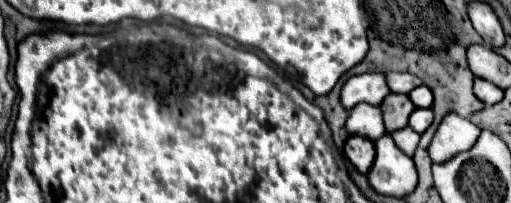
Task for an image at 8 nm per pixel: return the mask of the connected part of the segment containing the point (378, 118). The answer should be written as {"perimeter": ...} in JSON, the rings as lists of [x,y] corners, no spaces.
{"perimeter":[[[357,104],[355,108],[351,108],[349,118],[347,118],[347,132],[349,134],[359,134],[365,136],[369,140],[377,140],[385,134],[385,126],[383,126],[383,116],[381,116],[381,108],[379,106],[371,106],[371,104]]]}

